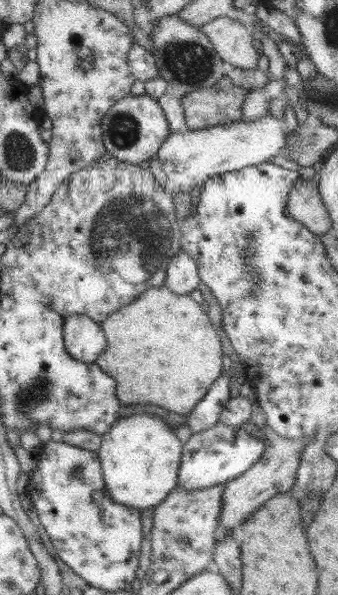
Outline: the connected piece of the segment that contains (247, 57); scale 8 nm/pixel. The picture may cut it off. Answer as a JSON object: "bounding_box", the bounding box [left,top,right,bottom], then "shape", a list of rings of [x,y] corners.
{"bounding_box":[198,16,260,70],"shape":[[[220,16],[198,28],[207,35],[208,41],[213,45],[215,52],[229,67],[237,67],[243,70],[256,69],[260,53],[257,51],[257,41],[253,39],[252,31],[249,31],[241,22],[228,16]]]}

